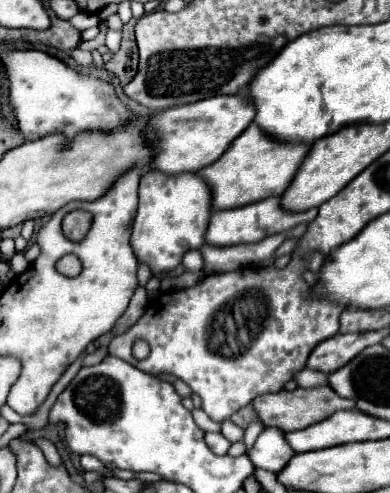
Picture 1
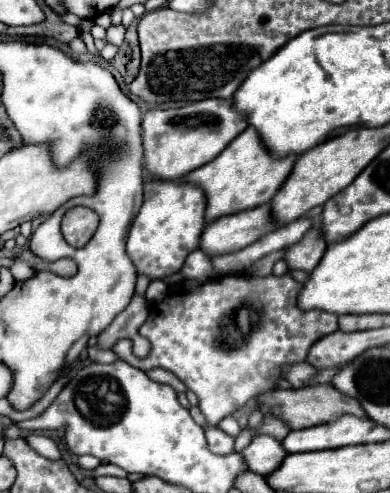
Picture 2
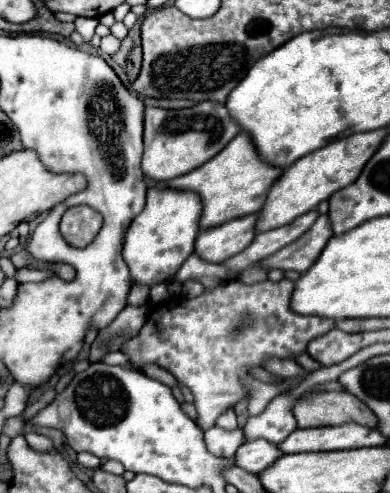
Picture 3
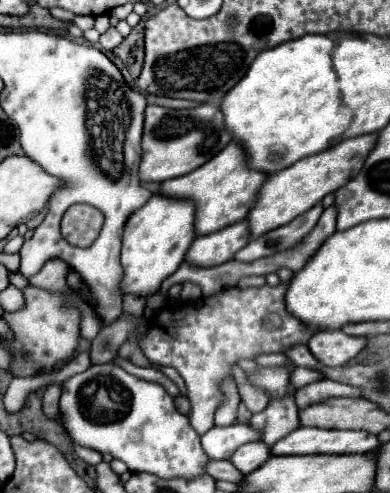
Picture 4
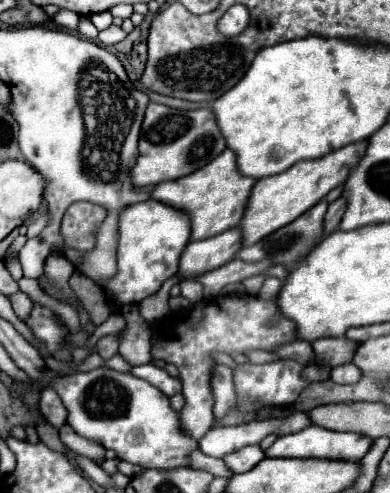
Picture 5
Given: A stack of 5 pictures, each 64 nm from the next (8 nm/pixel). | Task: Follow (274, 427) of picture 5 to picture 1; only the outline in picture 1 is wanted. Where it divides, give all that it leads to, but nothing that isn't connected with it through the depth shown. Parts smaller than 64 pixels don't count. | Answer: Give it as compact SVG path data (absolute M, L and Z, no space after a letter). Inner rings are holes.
M214 432L206 434L206 444L208 444L208 448L210 448L214 454L226 454L228 448L230 448L230 442L228 442L220 432L218 432L218 434L214 434Z

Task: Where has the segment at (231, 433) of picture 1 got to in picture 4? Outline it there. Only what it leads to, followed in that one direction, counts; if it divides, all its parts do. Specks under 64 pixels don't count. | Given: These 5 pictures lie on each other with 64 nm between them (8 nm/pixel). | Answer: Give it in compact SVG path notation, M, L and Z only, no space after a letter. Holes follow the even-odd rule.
M228 378L222 384L222 392L226 394L226 402L216 412L216 424L218 426L230 426L236 420L236 408L238 408L238 402L240 402L238 388L236 388L232 378Z

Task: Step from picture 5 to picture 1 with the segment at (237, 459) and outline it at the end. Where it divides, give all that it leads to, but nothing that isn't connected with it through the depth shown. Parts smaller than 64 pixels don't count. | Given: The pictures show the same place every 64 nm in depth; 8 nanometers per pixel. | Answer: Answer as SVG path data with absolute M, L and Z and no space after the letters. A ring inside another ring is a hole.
M264 428L254 444L254 448L250 450L248 458L252 460L252 464L256 468L268 466L264 470L270 470L274 474L278 474L294 456L292 448L288 446L284 432L280 428Z

